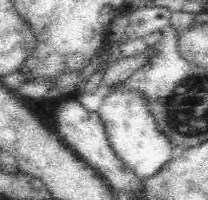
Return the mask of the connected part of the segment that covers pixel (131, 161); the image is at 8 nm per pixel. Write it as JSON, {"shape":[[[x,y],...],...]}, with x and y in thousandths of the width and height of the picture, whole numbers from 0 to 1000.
{"shape":[[[543,435],[514,460],[471,565],[495,585],[514,645],[514,680],[567,780],[567,795],[596,815],[596,830],[654,880],[654,895],[683,900],[712,890],[736,860],[769,850],[784,820],[832,780],[827,735],[788,680],[760,665],[750,610],[697,550],[688,500],[639,470],[639,460],[553,460]]]}

